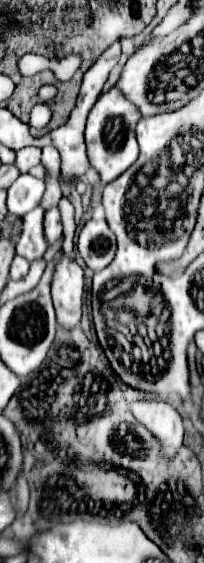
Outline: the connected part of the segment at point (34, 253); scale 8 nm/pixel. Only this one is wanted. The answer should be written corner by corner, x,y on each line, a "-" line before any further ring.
35,207
23,217
23,229
16,244
16,254
32,262
43,259
45,251
47,243
43,237
43,209

